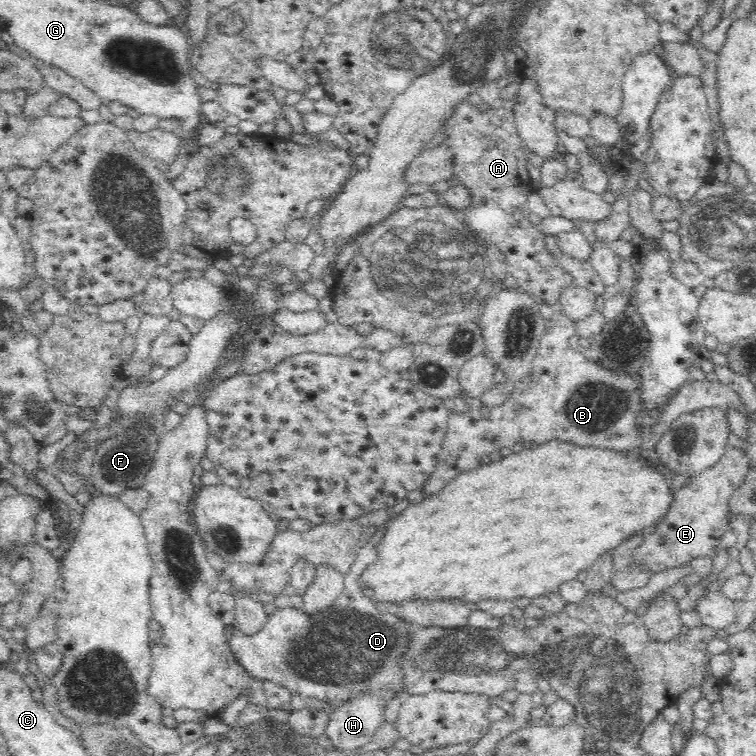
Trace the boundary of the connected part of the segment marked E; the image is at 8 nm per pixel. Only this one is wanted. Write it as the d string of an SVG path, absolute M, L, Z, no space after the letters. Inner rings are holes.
M726 444L716 464L690 477L681 488L672 492L674 496L664 518L660 519L656 530L645 535L642 546L634 552L633 560L650 565L656 575L662 575L666 567L690 563L694 557L713 556L714 546L729 528L726 514L730 495L742 482L748 469L748 454L734 444Z

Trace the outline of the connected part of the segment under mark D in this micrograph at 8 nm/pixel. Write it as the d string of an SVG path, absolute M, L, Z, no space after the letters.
M384 525L381 529L358 550L352 566L346 574L346 590L342 598L332 602L332 606L326 608L326 616L322 610L308 614L304 607L296 608L292 604L276 607L272 614L267 614L264 624L251 633L246 633L236 624L228 625L230 632L225 637L228 642L230 653L252 676L269 680L276 684L287 686L292 692L298 692L303 698L308 695L336 702L338 699L346 700L359 695L360 693L376 693L382 697L390 698L396 695L399 689L399 678L402 674L395 664L400 662L400 654L404 652L407 634L412 628L410 623L403 622L393 614L382 614L374 608L368 598L362 596L360 588L356 586L356 576L360 570L372 560L376 560L374 546L380 540L380 534L383 533Z

